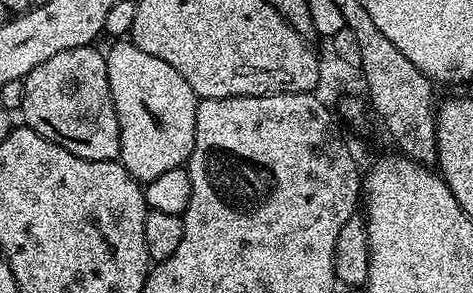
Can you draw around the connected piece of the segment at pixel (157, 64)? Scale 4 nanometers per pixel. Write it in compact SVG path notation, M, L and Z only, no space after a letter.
M115 40L105 50L107 59L107 79L113 96L113 104L119 121L119 157L123 167L133 175L135 181L146 184L157 180L157 176L169 172L173 168L183 166L190 159L195 147L195 117L197 116L197 99L193 88L177 72L177 68L169 68L165 60L157 60L157 56L149 56L149 52L141 52L130 40Z

